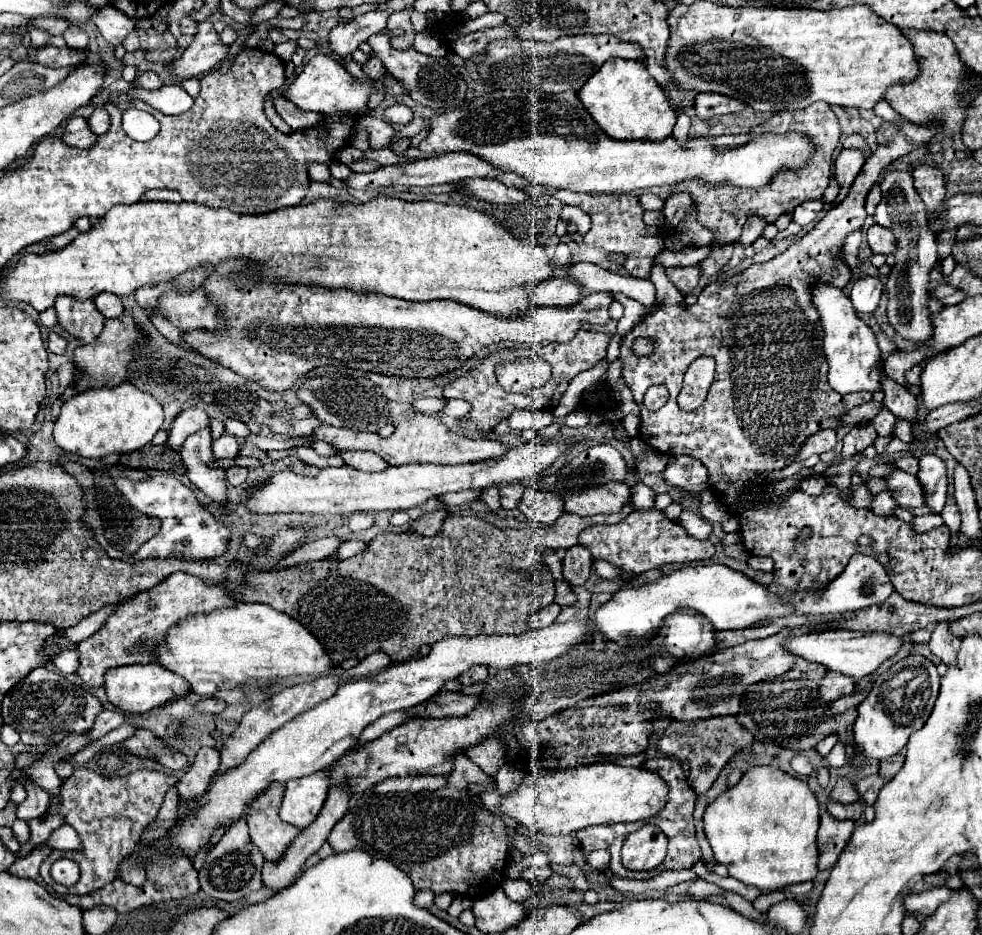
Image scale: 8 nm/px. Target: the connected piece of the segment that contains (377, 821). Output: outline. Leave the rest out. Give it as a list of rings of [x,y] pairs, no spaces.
[[[459,755],[455,759],[455,769],[453,773],[447,777],[449,781],[449,787],[447,789],[439,789],[439,791],[421,791],[421,793],[383,793],[383,795],[377,795],[377,793],[363,793],[357,803],[347,811],[347,815],[333,827],[327,843],[333,847],[335,853],[345,853],[345,851],[351,851],[351,849],[361,849],[377,859],[383,859],[383,861],[389,861],[393,863],[395,867],[399,867],[403,873],[407,873],[413,881],[413,887],[415,889],[431,889],[435,895],[439,893],[451,893],[451,895],[461,895],[465,899],[471,899],[475,901],[477,897],[485,897],[489,893],[493,893],[493,889],[497,889],[499,881],[503,881],[505,877],[505,871],[507,871],[507,865],[509,865],[509,855],[507,855],[507,835],[505,835],[505,827],[503,827],[503,821],[501,817],[493,815],[487,807],[477,807],[469,795],[467,795],[467,767],[475,767],[473,761],[469,761],[469,757],[463,757]]]

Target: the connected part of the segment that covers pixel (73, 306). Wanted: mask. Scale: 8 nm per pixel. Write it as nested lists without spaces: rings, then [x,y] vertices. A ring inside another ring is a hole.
[[[57,297],[55,311],[59,317],[59,325],[69,335],[81,339],[83,343],[91,343],[103,329],[105,317],[97,311],[91,299],[77,301],[71,297]]]

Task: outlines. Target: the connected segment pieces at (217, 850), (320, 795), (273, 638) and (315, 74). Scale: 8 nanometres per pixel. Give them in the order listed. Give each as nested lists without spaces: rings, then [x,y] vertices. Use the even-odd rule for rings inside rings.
[[[243,819],[231,823],[221,837],[221,841],[209,849],[205,865],[199,869],[199,883],[207,897],[223,899],[223,901],[237,901],[243,899],[247,893],[257,891],[263,887],[261,883],[261,867],[265,859],[261,851],[251,843],[247,833],[247,823]]]
[[[321,769],[313,775],[287,781],[283,805],[279,811],[281,819],[299,829],[309,827],[319,815],[329,787],[329,769]]]
[[[237,603],[235,607],[189,615],[177,625],[171,625],[165,639],[153,651],[153,659],[165,669],[185,677],[191,683],[191,689],[199,695],[213,695],[215,691],[235,689],[247,683],[247,679],[329,675],[333,671],[333,665],[329,665],[329,657],[325,657],[325,649],[321,649],[321,643],[299,621],[293,621],[289,615],[265,603]]]
[[[315,55],[313,59],[307,61],[307,65],[297,75],[297,79],[281,91],[281,97],[285,97],[287,101],[293,101],[303,111],[333,115],[337,111],[363,111],[363,109],[367,109],[371,87],[373,87],[371,83],[367,83],[367,85],[357,83],[357,79],[353,75],[349,75],[347,69],[343,69],[333,57]]]

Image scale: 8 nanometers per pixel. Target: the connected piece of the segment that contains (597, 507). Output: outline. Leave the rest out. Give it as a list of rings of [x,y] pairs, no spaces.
[[[607,481],[601,487],[589,487],[573,493],[563,491],[561,499],[567,513],[575,513],[581,517],[597,515],[597,513],[609,515],[609,513],[621,511],[621,507],[629,503],[631,489],[627,483]]]

